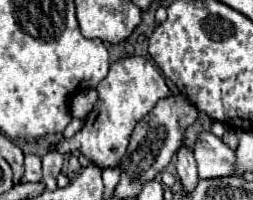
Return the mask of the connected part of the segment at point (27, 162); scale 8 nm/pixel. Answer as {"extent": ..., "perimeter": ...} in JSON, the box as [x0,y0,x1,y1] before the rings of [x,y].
{"extent":[21,154,42,183],"perimeter":[[[25,154],[24,158],[24,175],[21,183],[36,183],[42,180],[42,161],[35,154]]]}

